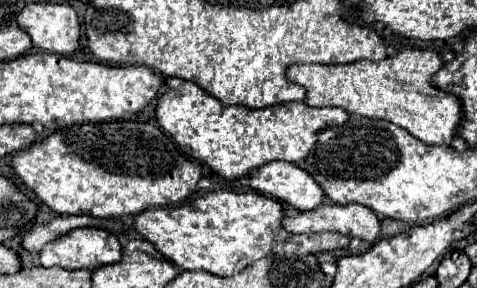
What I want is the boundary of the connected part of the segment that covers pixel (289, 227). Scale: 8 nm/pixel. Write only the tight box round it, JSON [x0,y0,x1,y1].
[284,203,380,243]

